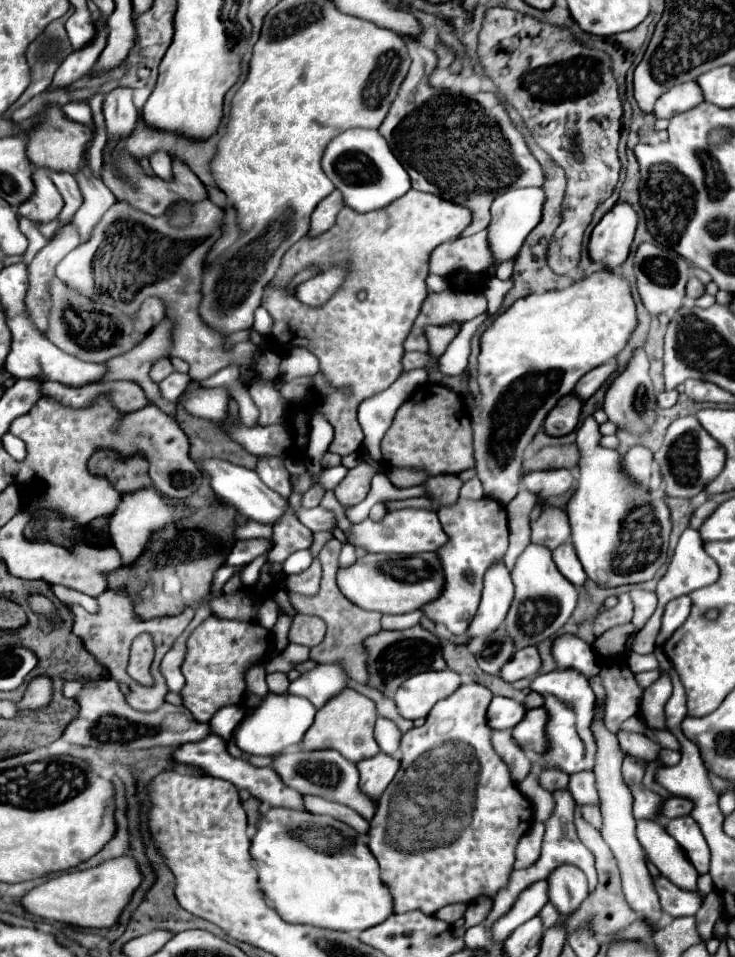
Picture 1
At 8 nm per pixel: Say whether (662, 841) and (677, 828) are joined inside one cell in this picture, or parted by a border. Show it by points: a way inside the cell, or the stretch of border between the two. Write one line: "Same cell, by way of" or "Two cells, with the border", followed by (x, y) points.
Two cells, with the border (663, 823), (668, 834), (686, 851), (687, 857), (699, 872), (699, 875)

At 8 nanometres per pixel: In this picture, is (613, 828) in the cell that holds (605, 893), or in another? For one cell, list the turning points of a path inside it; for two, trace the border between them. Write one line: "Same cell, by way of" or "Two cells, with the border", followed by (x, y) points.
Two cells, with the border (601, 831), (604, 842), (606, 842), (616, 857), (624, 896), (630, 908), (633, 908), (640, 916)

